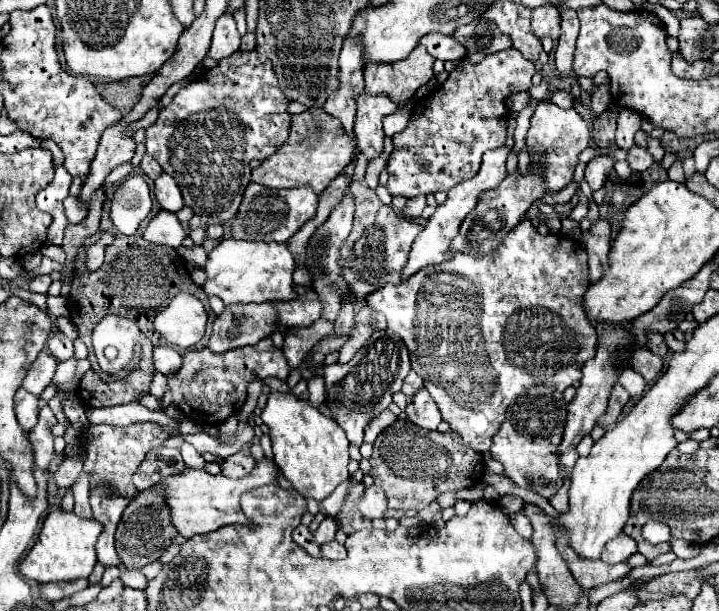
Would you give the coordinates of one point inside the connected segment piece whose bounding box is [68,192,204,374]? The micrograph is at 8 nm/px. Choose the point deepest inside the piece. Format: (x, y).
(137, 278)

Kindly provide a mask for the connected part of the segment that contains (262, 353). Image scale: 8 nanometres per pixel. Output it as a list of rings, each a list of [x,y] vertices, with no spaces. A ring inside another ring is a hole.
[[[264,338],[254,346],[244,346],[222,354],[212,354],[208,348],[190,350],[184,354],[182,368],[174,374],[168,374],[168,388],[160,402],[164,408],[174,404],[190,420],[194,414],[194,422],[200,422],[200,426],[218,426],[218,422],[224,422],[230,414],[242,408],[246,400],[248,382],[264,380],[270,376],[286,380],[288,372],[290,366],[282,350],[274,348],[270,338]]]

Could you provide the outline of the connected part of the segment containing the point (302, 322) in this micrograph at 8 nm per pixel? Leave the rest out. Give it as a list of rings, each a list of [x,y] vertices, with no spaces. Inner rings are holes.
[[[294,286],[294,290],[298,292],[296,300],[290,302],[274,302],[274,310],[278,312],[278,326],[286,326],[286,328],[294,328],[294,326],[312,326],[322,312],[322,304],[316,296],[316,292],[312,288],[298,288]]]

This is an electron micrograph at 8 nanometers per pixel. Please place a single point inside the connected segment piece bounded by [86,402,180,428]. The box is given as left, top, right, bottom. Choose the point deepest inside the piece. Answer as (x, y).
(127, 414)

